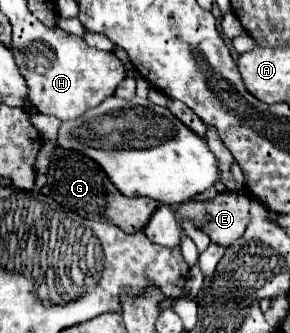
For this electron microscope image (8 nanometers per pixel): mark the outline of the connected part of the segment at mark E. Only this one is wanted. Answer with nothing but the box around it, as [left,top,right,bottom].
[175,190,249,248]

